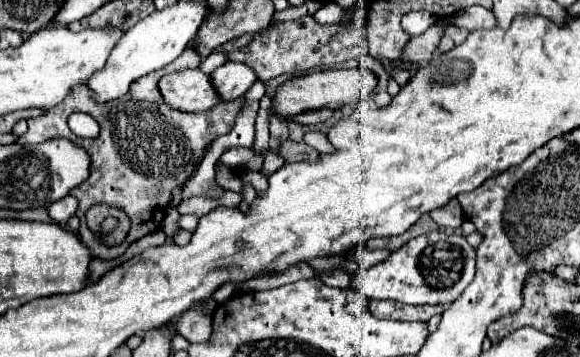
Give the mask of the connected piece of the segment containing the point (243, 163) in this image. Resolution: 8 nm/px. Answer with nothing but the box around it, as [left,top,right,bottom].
[221,147,263,171]

